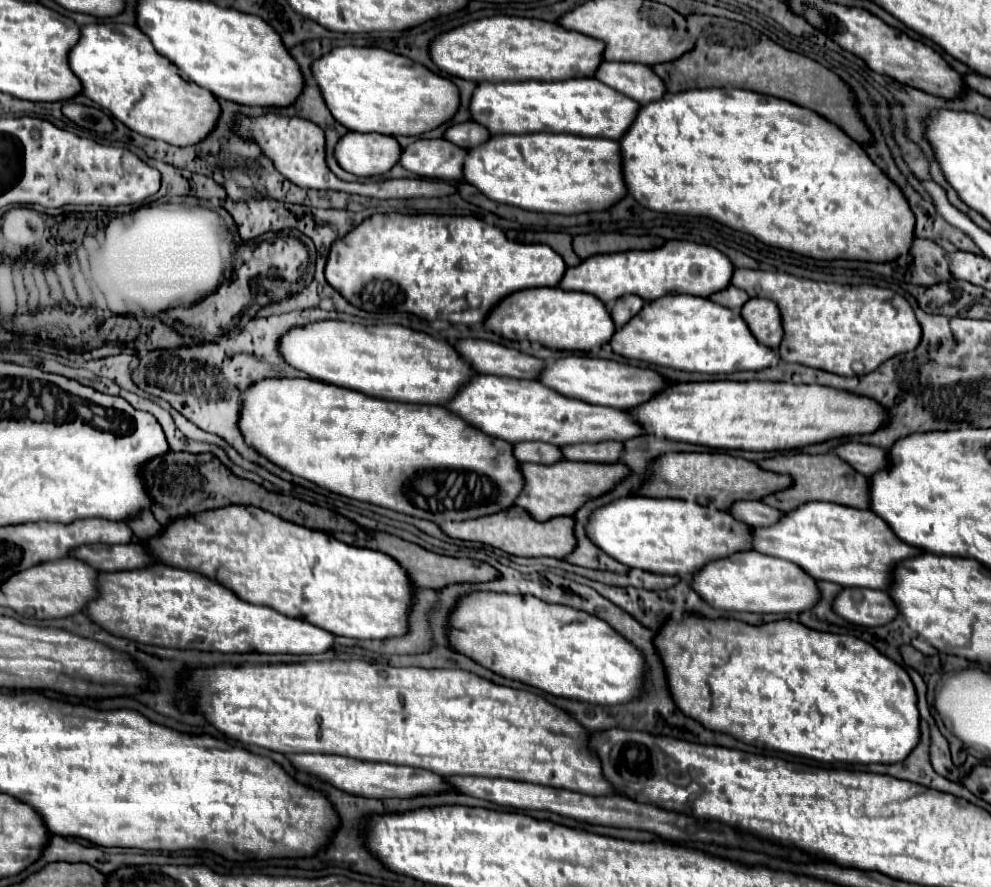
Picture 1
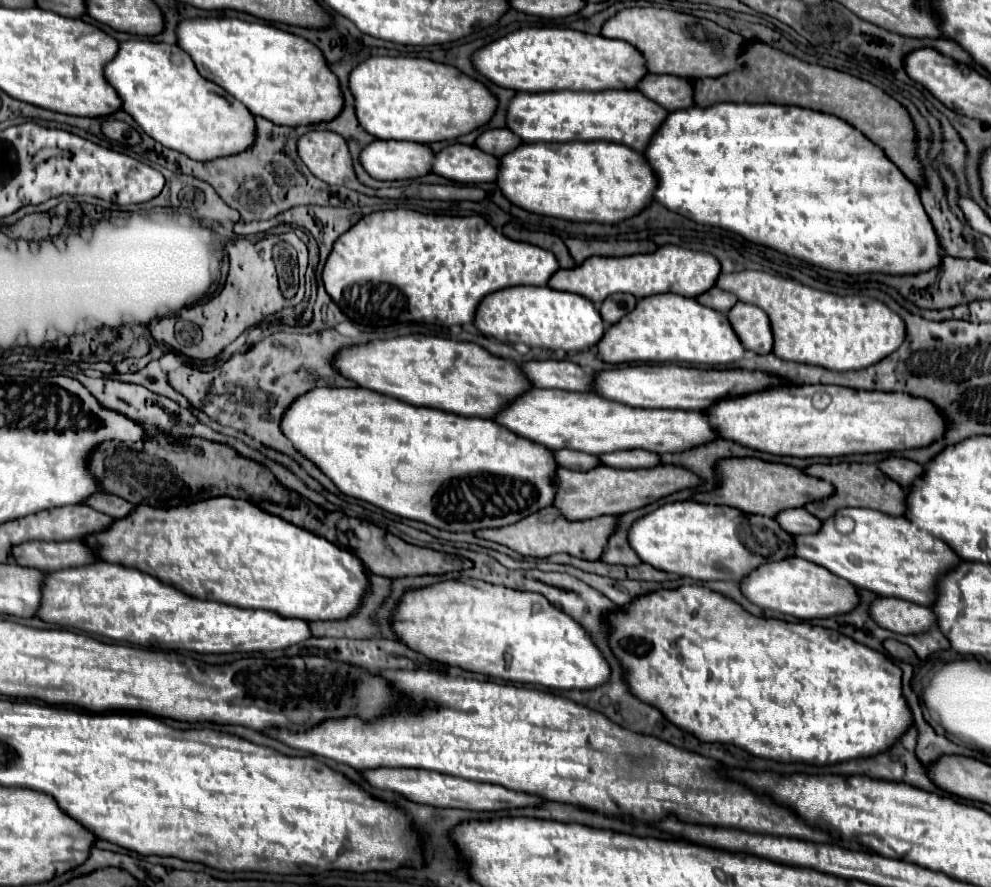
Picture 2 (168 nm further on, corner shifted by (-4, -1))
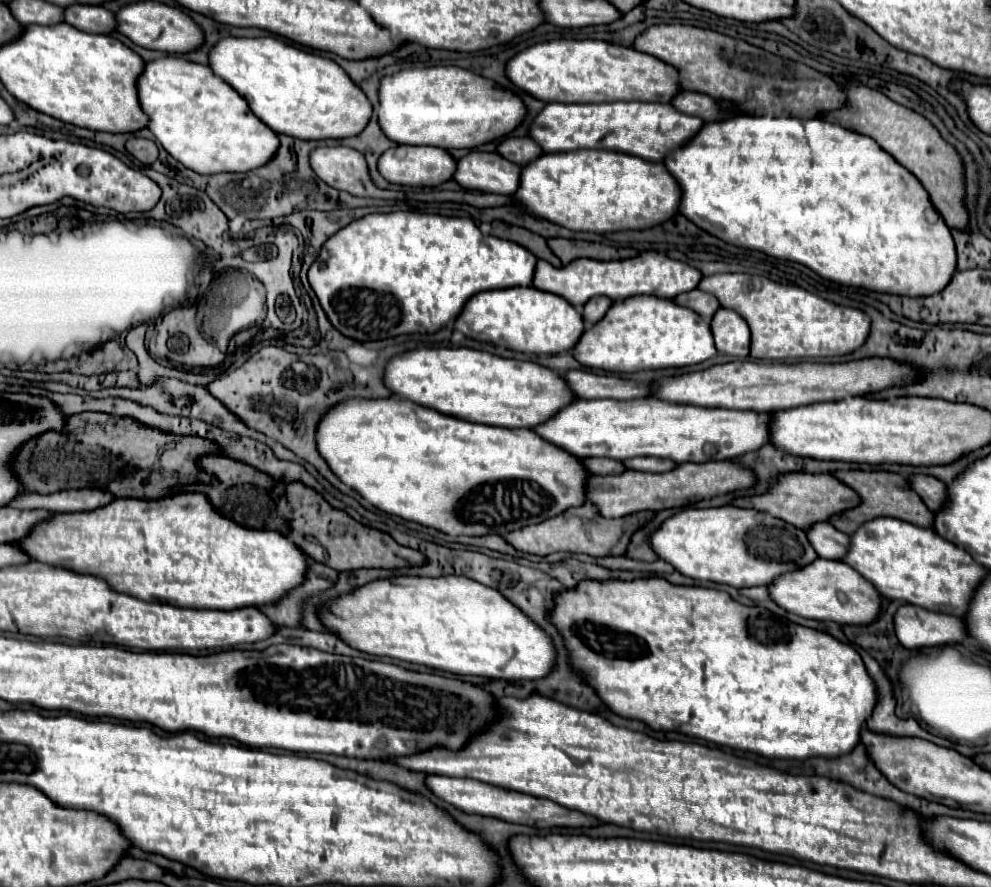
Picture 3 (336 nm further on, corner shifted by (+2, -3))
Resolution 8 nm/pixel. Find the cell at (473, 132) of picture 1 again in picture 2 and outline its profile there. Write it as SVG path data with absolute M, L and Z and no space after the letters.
M507 128L487 130L477 140L477 148L481 148L487 154L493 154L493 156L505 156L505 152L515 150L519 144L521 144L521 140Z

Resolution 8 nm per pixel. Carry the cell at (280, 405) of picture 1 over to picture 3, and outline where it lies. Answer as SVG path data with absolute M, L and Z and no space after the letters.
M349 398L337 402L317 422L315 442L333 474L375 508L451 536L503 536L553 518L571 506L581 506L581 482L587 478L577 466L577 458L549 446L549 442L541 442L527 428L473 424L399 398Z

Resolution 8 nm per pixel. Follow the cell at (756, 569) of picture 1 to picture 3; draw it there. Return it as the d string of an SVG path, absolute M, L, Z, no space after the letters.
M817 558L805 568L779 574L769 584L771 600L783 610L811 620L833 620L839 624L869 624L877 618L881 606L881 594L861 578L855 570L849 570L843 562Z

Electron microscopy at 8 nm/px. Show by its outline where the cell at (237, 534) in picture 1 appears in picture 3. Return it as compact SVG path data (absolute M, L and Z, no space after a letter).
M177 494L173 498L157 500L157 502L145 502L145 500L133 500L133 498L115 498L109 506L97 508L93 512L75 512L75 514L57 514L49 526L41 526L33 538L25 538L25 542L19 542L19 546L25 546L29 554L37 554L37 562L49 562L53 566L69 566L69 570L81 570L83 574L101 574L101 578L109 578L111 586L117 586L117 590L125 590L125 594L137 594L137 598L145 598L147 602L169 602L175 606L189 606L189 608L221 608L221 610L237 610L245 606L265 606L265 604L277 604L283 600L291 590L299 588L305 582L305 576L309 572L309 556L287 536L283 536L277 530L253 530L245 528L223 514L215 510L211 500L201 494Z

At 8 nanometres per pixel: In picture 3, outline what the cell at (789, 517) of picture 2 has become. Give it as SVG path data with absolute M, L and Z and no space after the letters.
M815 522L807 532L807 540L817 550L817 556L827 560L837 560L845 554L845 546L849 546L849 536L829 526L829 522Z

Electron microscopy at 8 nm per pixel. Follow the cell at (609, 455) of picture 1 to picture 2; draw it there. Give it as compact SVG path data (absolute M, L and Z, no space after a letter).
M623 450L623 452L603 454L599 458L603 464L607 464L611 468L629 468L629 470L653 468L653 466L661 464L661 456L647 452L647 450Z

